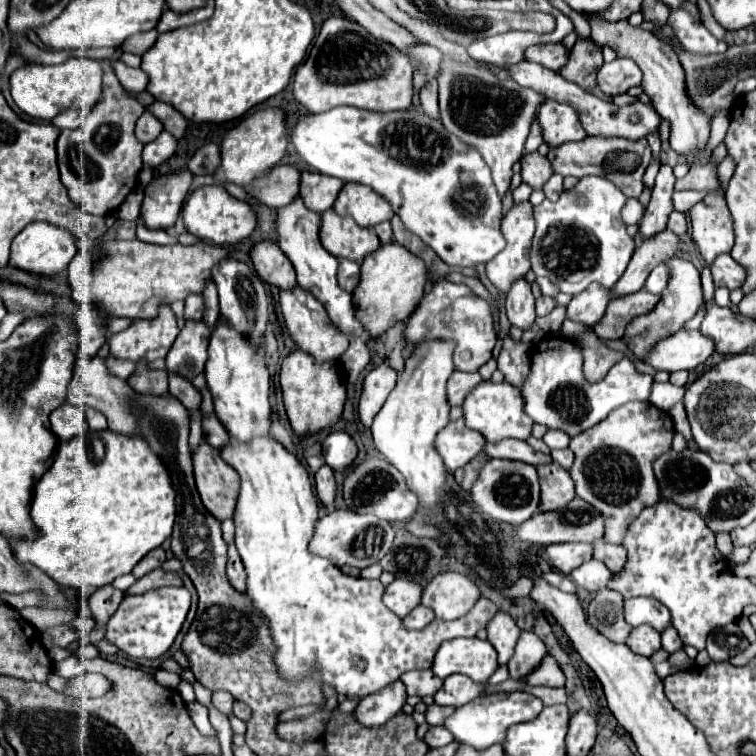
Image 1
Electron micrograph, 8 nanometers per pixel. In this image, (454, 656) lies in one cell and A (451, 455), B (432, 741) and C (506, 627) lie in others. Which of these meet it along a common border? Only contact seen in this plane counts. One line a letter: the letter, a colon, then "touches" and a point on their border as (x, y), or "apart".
A: apart
B: apart
C: touches (494, 649)

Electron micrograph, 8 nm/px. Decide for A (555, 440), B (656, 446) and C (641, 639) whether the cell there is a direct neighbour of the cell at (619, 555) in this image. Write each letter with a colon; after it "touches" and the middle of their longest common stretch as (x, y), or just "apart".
A: apart
B: touches (611, 543)
C: apart

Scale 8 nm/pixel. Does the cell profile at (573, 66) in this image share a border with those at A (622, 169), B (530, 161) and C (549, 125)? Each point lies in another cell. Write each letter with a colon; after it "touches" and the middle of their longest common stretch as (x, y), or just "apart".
A: apart
B: apart
C: apart

